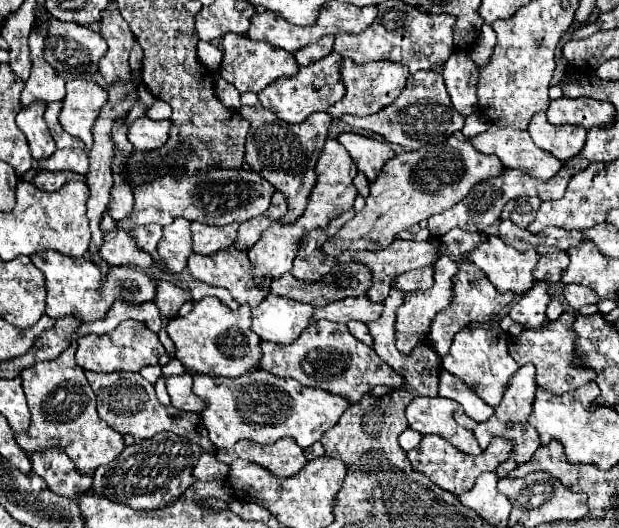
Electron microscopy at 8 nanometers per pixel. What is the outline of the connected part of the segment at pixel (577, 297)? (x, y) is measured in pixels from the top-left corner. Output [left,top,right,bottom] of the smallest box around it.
[563,285,599,311]

